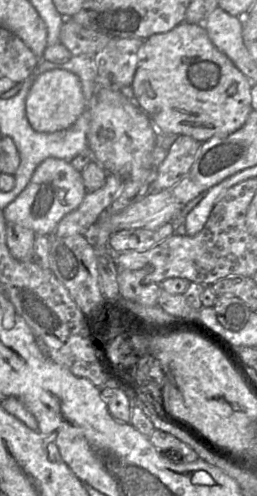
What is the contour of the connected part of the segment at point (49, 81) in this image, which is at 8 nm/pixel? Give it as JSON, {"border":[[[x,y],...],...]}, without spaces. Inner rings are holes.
{"border":[[[54,69],[37,75],[26,98],[26,116],[39,133],[53,133],[71,127],[85,109],[79,78],[70,71]]]}

